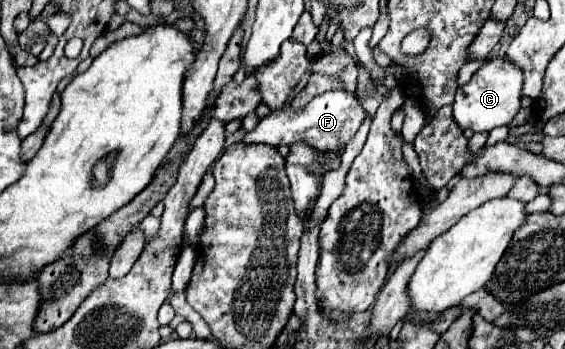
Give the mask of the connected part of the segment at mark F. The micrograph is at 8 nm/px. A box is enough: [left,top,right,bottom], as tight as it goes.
[242,90,366,152]

